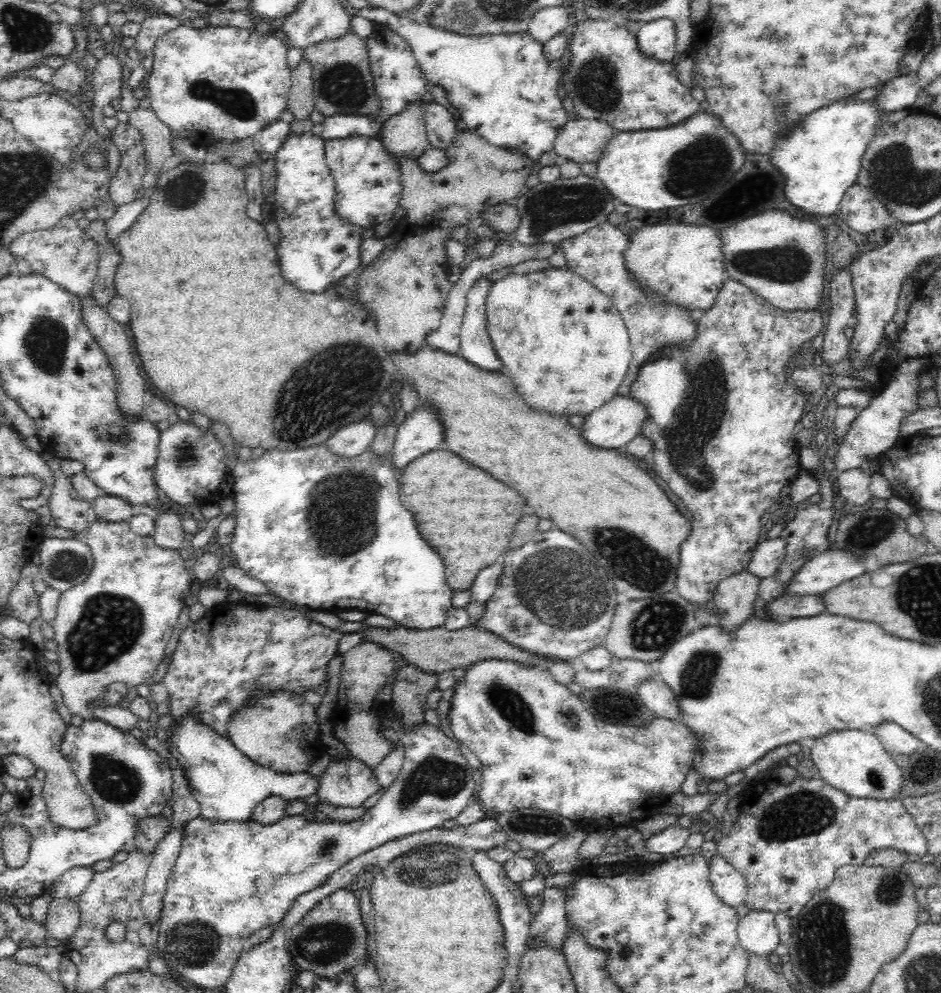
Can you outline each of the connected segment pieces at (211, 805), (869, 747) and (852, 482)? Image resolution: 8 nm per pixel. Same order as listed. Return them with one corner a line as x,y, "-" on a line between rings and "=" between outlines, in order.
196,715
171,724
172,728
166,730
166,742
172,763
180,767
188,779
190,793
198,802
202,818
220,823
250,821
252,810
268,797
279,796
286,802
305,799
318,788
318,778
306,771
288,774
257,765
240,752
228,736
220,736
=
861,730
834,731
811,743
809,757
826,784
854,798
900,799
902,771
874,733
=
861,469
846,470
838,476
836,488
839,489
839,505
862,508
872,497
870,486
871,475

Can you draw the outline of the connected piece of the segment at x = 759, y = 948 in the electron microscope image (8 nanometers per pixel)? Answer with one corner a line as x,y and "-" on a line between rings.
750,911
741,918
737,936
742,947
750,954
768,957
779,952
780,935
772,912

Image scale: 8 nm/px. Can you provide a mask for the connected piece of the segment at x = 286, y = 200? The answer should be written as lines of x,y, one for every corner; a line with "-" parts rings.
311,130
298,136
291,134
275,154
275,167
277,179
272,217
281,232
276,254
280,260
282,276
288,282
292,282
298,290
316,294
316,292
324,292
330,285
340,284
347,276
357,274
362,268
360,245
364,241
365,227
353,226
336,214
335,182
326,164
324,138
314,135

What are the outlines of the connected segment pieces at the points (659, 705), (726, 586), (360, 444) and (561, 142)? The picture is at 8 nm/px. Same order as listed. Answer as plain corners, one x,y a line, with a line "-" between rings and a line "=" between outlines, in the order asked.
656,676
651,681
640,683
636,692
655,718
670,721
681,720
682,711
680,711
677,696
660,676
=
745,569
718,584
714,592
714,609
715,612
725,612
725,617
717,624
726,632
736,630
746,618
753,616
761,580
=
364,419
340,428
340,432
336,432
325,443
325,448
339,458
352,460
352,458
356,458
368,450
370,444
374,442
376,434
377,428
367,419
=
594,119
568,121
560,129
553,151
562,159
580,165
598,162
616,130
607,122

